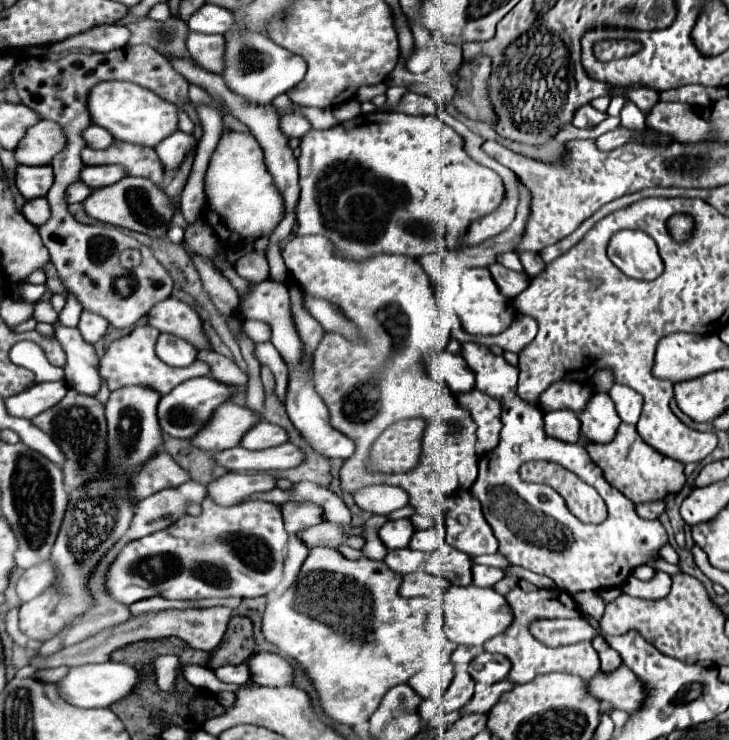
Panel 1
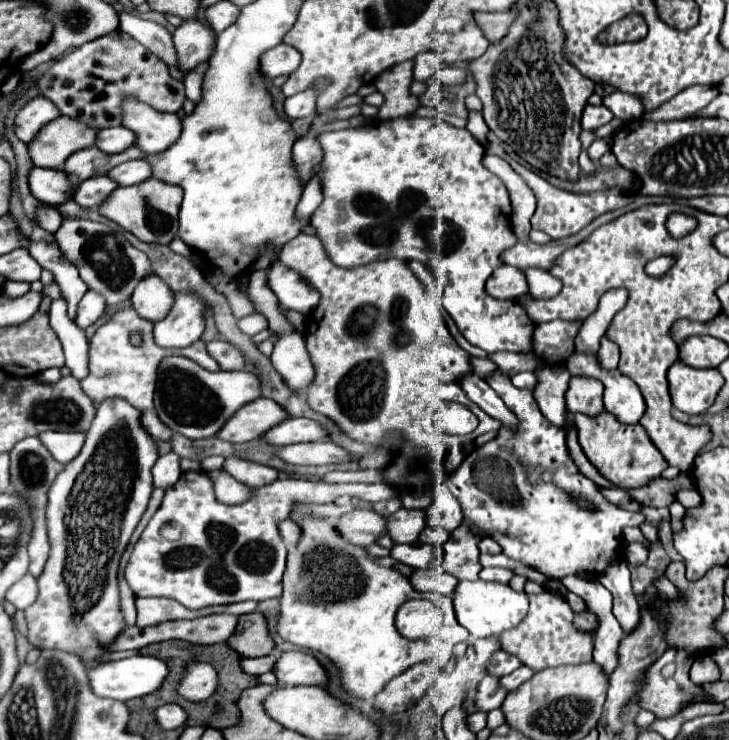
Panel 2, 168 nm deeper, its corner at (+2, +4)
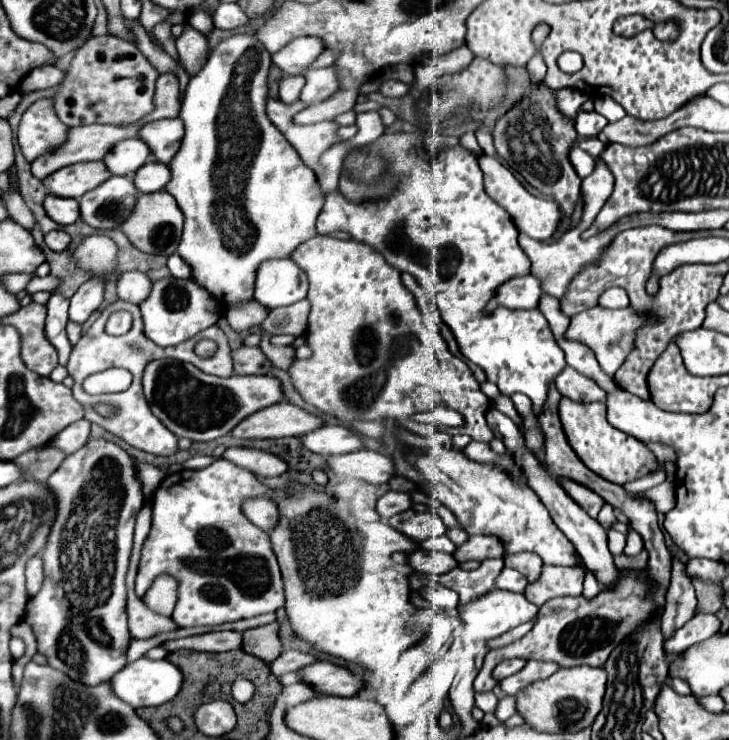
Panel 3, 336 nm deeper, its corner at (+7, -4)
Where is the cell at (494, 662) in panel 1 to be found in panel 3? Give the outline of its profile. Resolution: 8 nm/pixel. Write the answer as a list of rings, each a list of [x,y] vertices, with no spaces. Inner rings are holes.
[[[505,659],[505,661],[501,661],[495,669],[493,669],[493,677],[497,679],[497,681],[501,681],[501,679],[505,679],[505,677],[509,677],[509,675],[515,675],[517,671],[521,671],[525,667],[525,661],[523,659]]]

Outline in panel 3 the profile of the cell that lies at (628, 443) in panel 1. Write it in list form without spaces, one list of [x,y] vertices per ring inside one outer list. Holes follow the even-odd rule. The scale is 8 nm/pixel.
[[[563,397],[559,403],[559,417],[563,423],[563,431],[569,439],[569,445],[573,447],[577,457],[585,463],[585,467],[589,467],[599,477],[603,477],[611,483],[617,483],[617,485],[625,485],[625,483],[635,481],[659,467],[655,455],[647,449],[645,443],[641,443],[639,439],[635,439],[631,435],[625,435],[623,431],[619,431],[607,423],[603,403],[583,405],[583,403],[575,403],[575,401]]]

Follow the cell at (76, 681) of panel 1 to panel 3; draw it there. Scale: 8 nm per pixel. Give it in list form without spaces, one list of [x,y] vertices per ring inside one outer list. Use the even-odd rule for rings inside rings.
[[[137,659],[129,663],[125,669],[121,669],[109,683],[113,693],[121,699],[127,701],[133,707],[155,707],[171,701],[179,689],[181,689],[183,675],[181,671],[169,663],[169,661],[149,661],[149,659]]]

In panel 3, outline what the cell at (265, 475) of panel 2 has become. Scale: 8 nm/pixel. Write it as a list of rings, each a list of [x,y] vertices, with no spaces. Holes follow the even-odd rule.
[[[227,449],[223,459],[251,471],[257,477],[277,477],[287,471],[287,463],[279,457],[257,449]]]

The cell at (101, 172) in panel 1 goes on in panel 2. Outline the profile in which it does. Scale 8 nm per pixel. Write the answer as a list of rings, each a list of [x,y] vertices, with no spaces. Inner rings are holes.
[[[148,159],[126,161],[118,167],[114,167],[108,173],[108,177],[116,177],[116,181],[120,181],[120,185],[136,185],[136,183],[142,183],[152,177],[152,165]]]

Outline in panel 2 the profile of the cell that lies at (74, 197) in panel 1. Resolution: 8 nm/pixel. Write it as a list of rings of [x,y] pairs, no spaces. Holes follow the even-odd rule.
[[[102,175],[102,177],[90,177],[88,181],[80,183],[78,185],[78,191],[76,191],[76,197],[74,201],[82,207],[100,207],[114,189],[118,189],[120,185],[110,179],[108,175]]]

